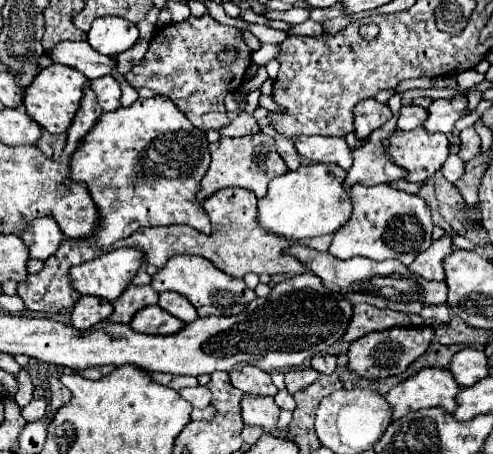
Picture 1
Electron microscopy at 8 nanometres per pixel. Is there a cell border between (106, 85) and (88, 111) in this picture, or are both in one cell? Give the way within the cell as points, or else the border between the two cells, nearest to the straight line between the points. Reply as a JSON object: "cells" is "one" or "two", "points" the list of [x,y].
{"cells":"two","points":[[92,81],[92,89],[95,91],[97,102],[99,103],[99,106],[101,106],[101,108],[104,110],[104,112]]}

